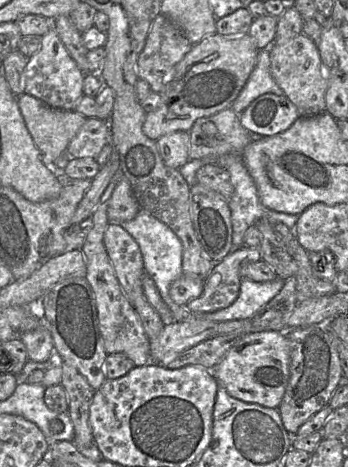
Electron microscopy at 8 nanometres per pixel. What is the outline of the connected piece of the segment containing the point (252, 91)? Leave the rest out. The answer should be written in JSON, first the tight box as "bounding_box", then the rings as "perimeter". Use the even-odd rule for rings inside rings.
{"bounding_box":[231,50,285,114],"perimeter":[[[259,50],[256,67],[239,96],[231,105],[231,109],[237,114],[241,114],[253,100],[268,93],[285,96],[283,90],[272,77],[269,50]]]}

